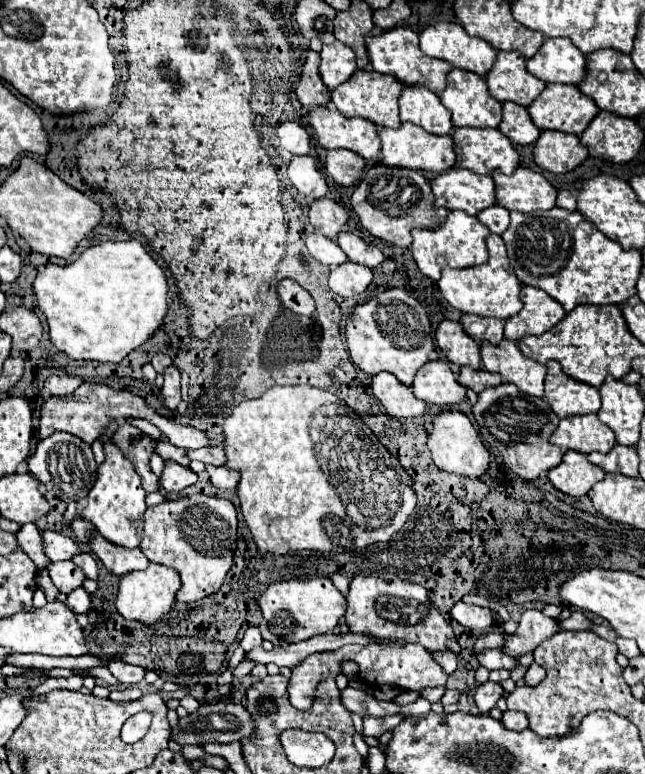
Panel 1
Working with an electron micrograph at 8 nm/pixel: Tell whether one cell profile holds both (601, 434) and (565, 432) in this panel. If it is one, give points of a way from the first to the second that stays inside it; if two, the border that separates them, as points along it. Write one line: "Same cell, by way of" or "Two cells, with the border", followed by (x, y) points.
Same cell, by way of (583, 434)

